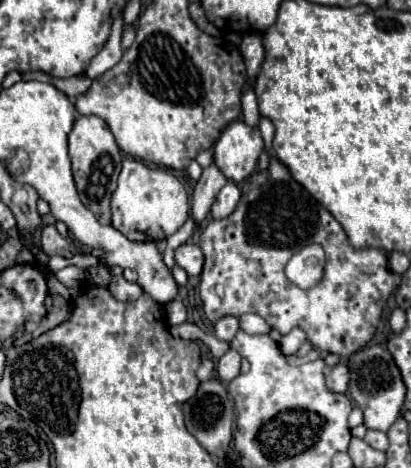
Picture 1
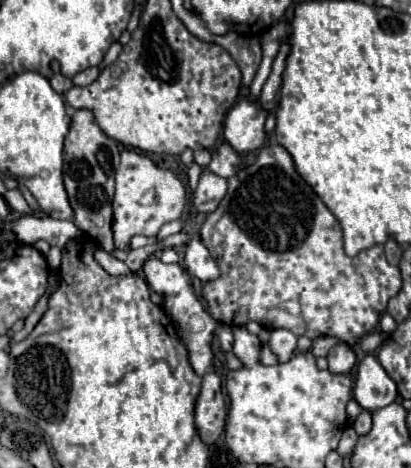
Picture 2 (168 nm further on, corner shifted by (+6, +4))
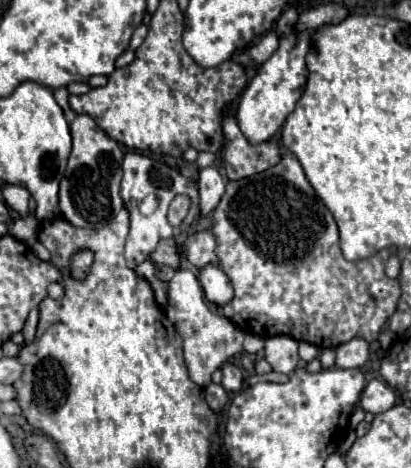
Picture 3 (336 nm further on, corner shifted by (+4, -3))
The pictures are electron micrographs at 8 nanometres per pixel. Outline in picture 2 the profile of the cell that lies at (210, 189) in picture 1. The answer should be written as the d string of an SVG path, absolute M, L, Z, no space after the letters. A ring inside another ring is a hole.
M222 142L218 146L218 150L212 154L212 160L206 166L206 170L208 172L214 172L216 176L230 178L242 164L244 164L244 158L240 158L226 142Z

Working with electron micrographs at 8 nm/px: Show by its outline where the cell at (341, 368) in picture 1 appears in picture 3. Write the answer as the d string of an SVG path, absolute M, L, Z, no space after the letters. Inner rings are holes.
M352 339L340 347L336 347L336 367L340 369L356 369L368 361L368 341Z

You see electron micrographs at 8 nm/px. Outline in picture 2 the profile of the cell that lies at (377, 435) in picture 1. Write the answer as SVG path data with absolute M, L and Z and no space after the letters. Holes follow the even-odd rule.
M364 410L364 412L354 420L354 430L356 430L358 436L366 436L366 434L370 432L370 428L372 428L372 416L370 416L370 412Z

